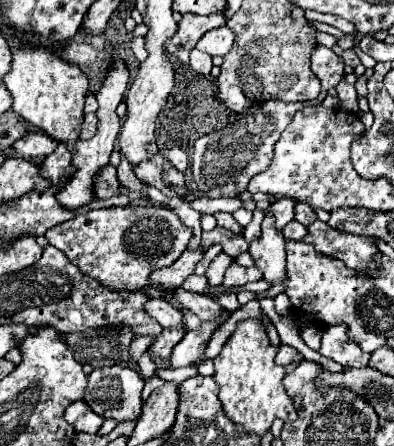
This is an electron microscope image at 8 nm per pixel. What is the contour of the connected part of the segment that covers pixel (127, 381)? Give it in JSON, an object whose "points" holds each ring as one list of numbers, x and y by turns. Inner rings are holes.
{"points":[[112,366,112,368,96,368,88,376,88,392,84,394,84,402,102,418,112,418,118,424,126,420,138,420,142,412,142,376,128,366]]}

